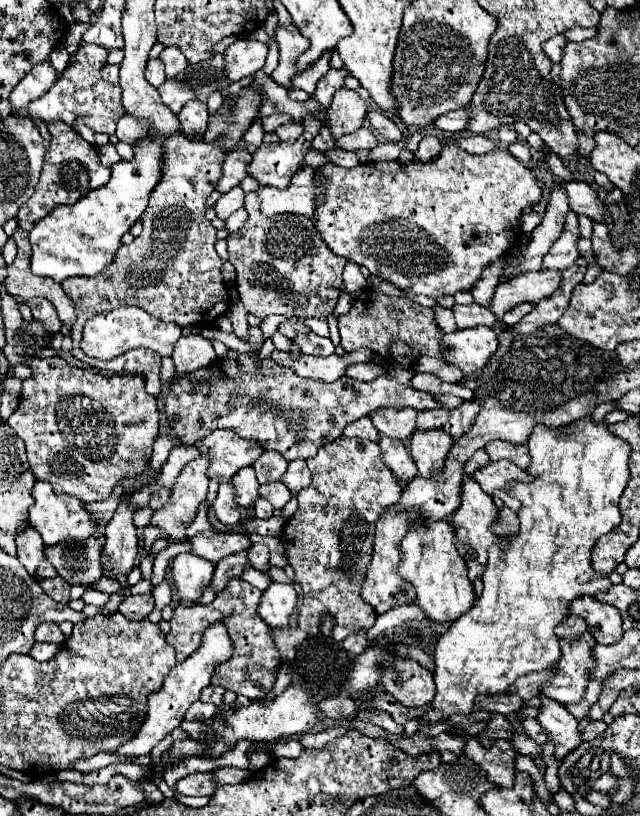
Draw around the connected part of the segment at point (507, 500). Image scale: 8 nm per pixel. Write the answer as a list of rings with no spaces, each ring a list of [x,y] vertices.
[[[496,461],[496,463],[488,463],[484,469],[474,473],[474,479],[480,483],[480,487],[490,495],[490,497],[498,497],[502,499],[502,503],[506,507],[510,507],[512,511],[520,509],[518,499],[514,499],[508,493],[508,483],[510,481],[522,481],[522,483],[530,483],[534,477],[528,475],[526,471],[518,469],[512,461]]]

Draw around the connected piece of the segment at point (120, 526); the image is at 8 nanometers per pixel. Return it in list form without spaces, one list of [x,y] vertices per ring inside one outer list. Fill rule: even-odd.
[[[122,497],[114,517],[106,525],[106,541],[102,551],[102,569],[106,579],[122,581],[134,567],[138,535],[132,517],[134,511],[126,505],[126,497]]]

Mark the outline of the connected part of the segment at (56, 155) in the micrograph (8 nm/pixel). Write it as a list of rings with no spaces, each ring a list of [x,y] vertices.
[[[52,123],[52,125],[48,125],[48,131],[52,135],[50,151],[46,155],[44,169],[42,169],[40,181],[36,185],[36,193],[18,211],[20,221],[36,223],[42,217],[46,217],[50,213],[50,209],[54,209],[56,205],[76,203],[90,189],[106,185],[108,177],[110,177],[110,169],[100,163],[96,147],[90,145],[88,141],[84,141],[82,137],[78,137],[78,133],[72,127],[68,127],[66,123]]]

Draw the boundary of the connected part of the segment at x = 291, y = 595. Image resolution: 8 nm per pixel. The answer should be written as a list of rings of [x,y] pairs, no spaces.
[[[272,583],[260,599],[258,613],[274,629],[288,629],[288,617],[298,601],[296,591],[288,583]]]

